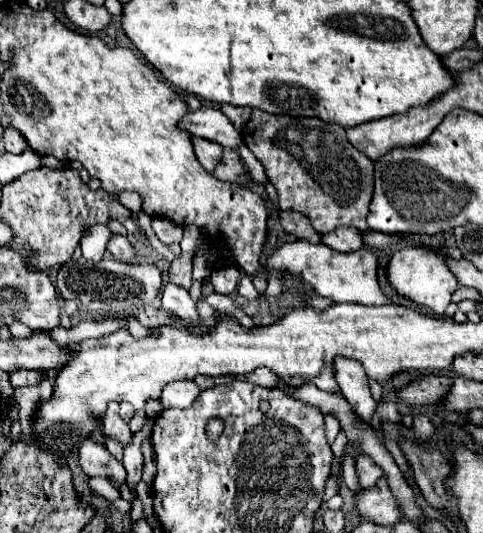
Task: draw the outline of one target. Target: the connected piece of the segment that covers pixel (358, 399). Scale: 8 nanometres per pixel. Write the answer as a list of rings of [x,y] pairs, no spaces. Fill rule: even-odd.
[[[338,358],[336,368],[338,368],[336,382],[342,390],[342,396],[352,406],[352,412],[356,414],[358,420],[370,422],[376,410],[376,400],[370,394],[368,376],[364,368],[356,360],[346,360],[346,358]]]

